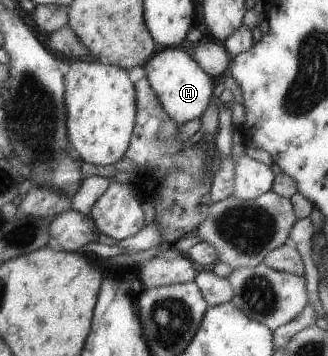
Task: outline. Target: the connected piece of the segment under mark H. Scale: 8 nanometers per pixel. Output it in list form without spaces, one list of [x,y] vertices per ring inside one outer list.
[[[177,47],[158,48],[142,67],[162,107],[177,124],[184,125],[206,111],[217,80],[210,77],[188,51]]]

